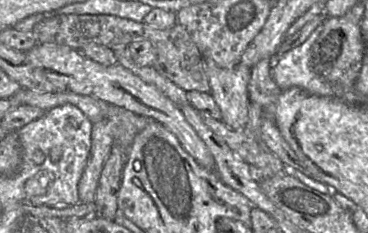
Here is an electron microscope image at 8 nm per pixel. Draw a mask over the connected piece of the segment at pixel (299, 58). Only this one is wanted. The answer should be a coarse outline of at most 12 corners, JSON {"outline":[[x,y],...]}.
{"outline":[[322,26],[272,65],[282,89],[298,88],[331,97],[335,93],[315,72],[312,47]]}

